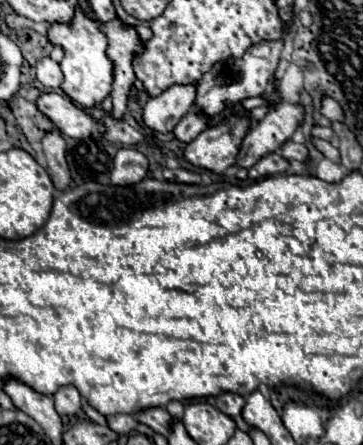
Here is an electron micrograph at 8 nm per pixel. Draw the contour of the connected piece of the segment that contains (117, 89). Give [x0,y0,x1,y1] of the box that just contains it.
[102,18,142,120]

